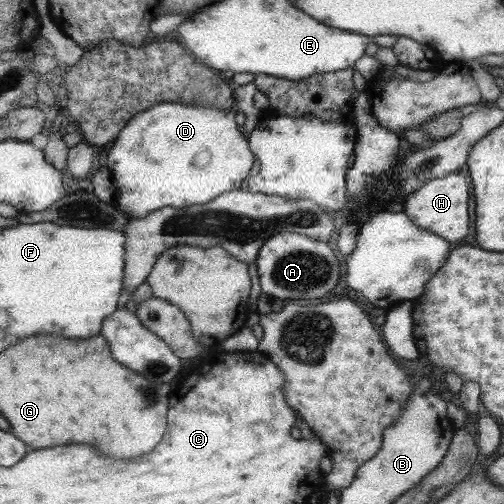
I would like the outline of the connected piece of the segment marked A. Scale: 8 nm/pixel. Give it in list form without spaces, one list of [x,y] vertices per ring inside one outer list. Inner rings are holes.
[[[279,232],[264,241],[255,260],[261,293],[274,298],[321,298],[339,282],[339,264],[325,242],[292,232]]]

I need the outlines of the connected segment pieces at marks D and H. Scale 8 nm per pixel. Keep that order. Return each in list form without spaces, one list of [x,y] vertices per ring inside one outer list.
[[[163,104],[150,106],[141,114],[134,114],[131,120],[112,141],[107,154],[106,167],[110,170],[115,188],[113,206],[126,218],[145,218],[146,213],[164,207],[183,208],[184,206],[205,204],[231,188],[239,188],[241,180],[253,166],[253,154],[247,150],[247,140],[233,122],[235,111],[183,106],[183,104]]]
[[[457,171],[441,178],[431,179],[403,197],[402,211],[416,225],[433,231],[447,242],[455,242],[455,240],[461,240],[463,236],[467,236],[467,232],[469,232],[467,230],[467,226],[469,226],[467,224],[469,222],[467,196],[469,196],[469,184],[467,184],[465,176],[461,176]]]

